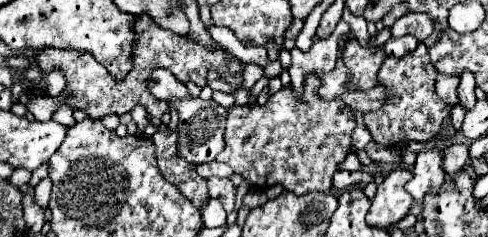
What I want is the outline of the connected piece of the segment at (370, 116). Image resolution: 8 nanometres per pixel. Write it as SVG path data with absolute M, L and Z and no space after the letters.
M421 42L415 54L407 54L405 58L387 56L381 66L379 84L387 90L385 104L365 114L365 128L371 132L373 140L385 148L399 148L409 142L427 142L439 136L445 122L451 120L451 104L443 102L435 92L435 76L437 70L429 60L429 50Z

